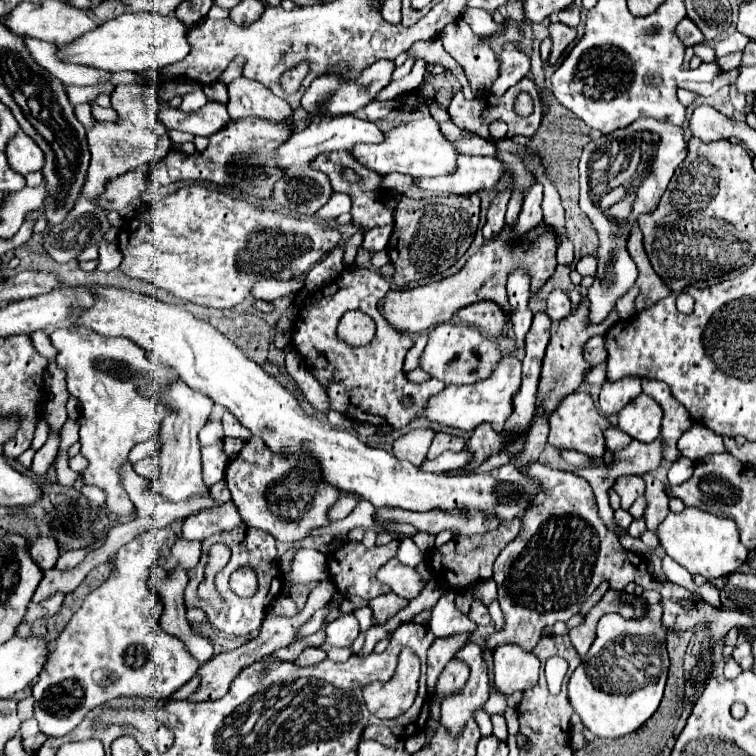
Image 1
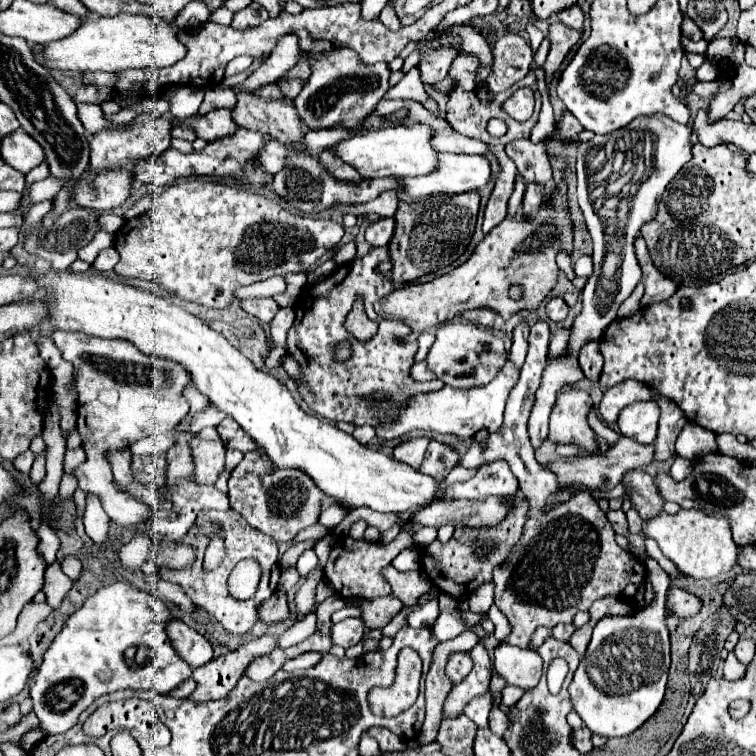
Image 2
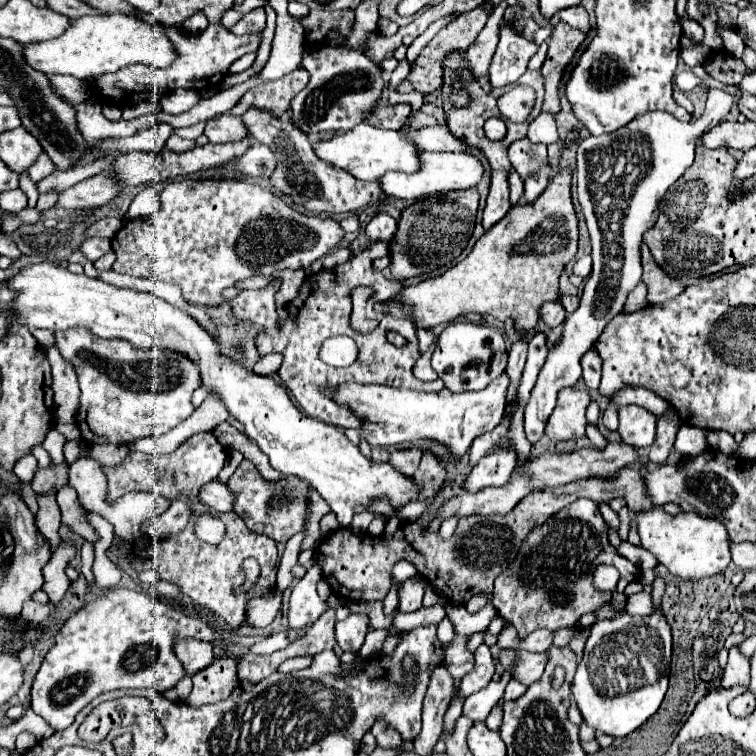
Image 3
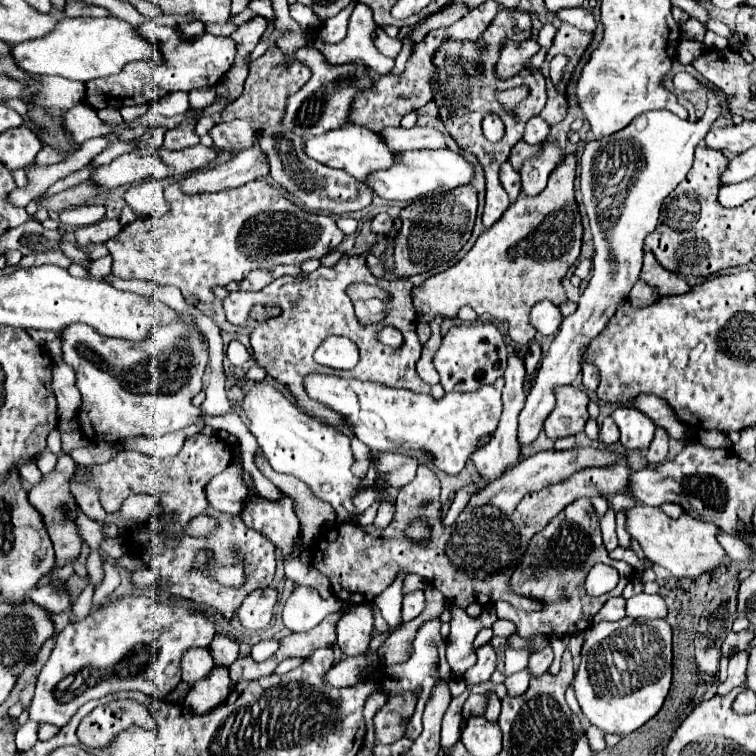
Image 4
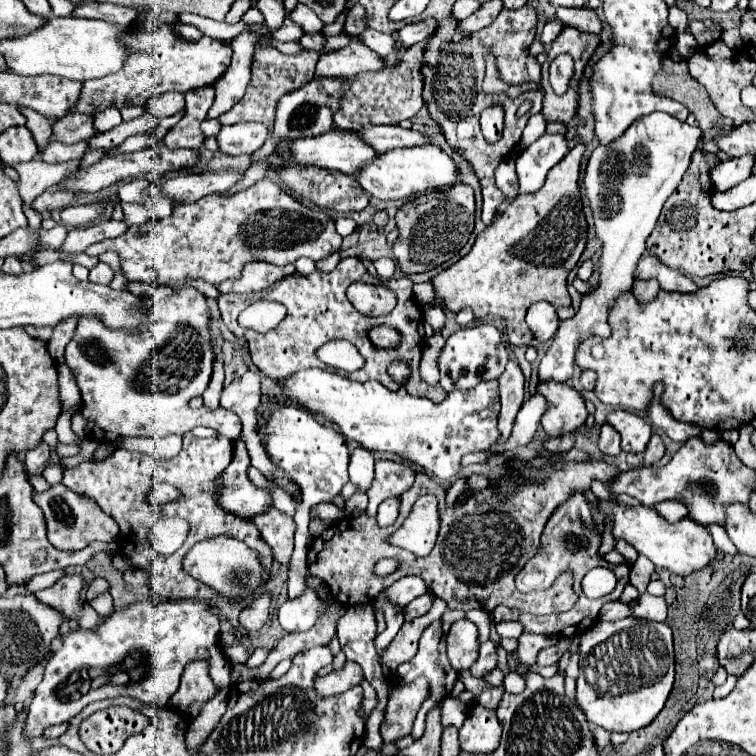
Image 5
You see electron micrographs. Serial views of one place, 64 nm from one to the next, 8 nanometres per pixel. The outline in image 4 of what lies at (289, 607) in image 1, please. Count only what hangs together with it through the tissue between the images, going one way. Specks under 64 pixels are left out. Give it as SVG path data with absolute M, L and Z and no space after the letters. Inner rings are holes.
M274 588L254 590L246 596L244 604L240 606L238 620L248 630L264 630L272 620L272 610L278 604L278 592Z

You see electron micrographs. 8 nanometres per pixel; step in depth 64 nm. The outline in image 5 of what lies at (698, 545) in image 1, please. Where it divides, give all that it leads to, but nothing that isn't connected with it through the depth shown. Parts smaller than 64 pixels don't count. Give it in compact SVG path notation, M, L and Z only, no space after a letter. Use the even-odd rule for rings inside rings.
M600 500L600 514L592 516L594 524L602 532L604 518L612 516L614 518L614 538L624 538L628 540L640 554L644 554L648 560L652 560L658 568L666 568L672 574L688 576L692 572L702 570L708 566L712 560L716 560L718 550L712 542L712 536L704 524L698 524L692 518L682 518L676 524L670 524L666 518L662 518L654 508L644 508L644 506L626 506L618 504L614 500L606 502Z

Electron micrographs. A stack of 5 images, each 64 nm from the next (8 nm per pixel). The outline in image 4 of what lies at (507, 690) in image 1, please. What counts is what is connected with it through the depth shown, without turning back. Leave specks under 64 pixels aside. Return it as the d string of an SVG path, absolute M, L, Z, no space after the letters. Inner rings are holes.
M548 646L548 648L544 648L544 650L540 650L540 652L534 652L530 658L528 658L528 666L526 666L526 670L530 672L530 676L534 678L538 678L538 676L542 676L546 670L548 670L548 666L552 664L552 658L554 658L554 654L552 654L552 648Z

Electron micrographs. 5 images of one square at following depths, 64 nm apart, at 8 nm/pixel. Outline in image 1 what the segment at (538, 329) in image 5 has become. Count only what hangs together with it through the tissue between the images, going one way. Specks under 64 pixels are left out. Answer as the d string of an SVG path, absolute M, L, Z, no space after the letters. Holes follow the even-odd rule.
M552 290L552 294L548 296L548 308L546 308L546 314L554 320L554 322L560 322L562 318L566 318L572 310L572 304L570 304L570 298L564 290Z

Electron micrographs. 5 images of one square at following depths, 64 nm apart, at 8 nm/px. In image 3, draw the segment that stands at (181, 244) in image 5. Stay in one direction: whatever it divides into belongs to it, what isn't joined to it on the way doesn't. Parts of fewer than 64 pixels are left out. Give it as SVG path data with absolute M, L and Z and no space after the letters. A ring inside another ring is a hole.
M174 180L160 192L160 210L156 214L128 220L112 238L112 250L116 252L112 270L176 284L190 304L220 306L224 302L222 290L236 286L236 282L252 278L256 272L258 276L272 276L272 272L284 268L308 268L342 238L344 230L336 220L298 214L282 200L276 200L274 192L260 188L258 184L230 180Z

